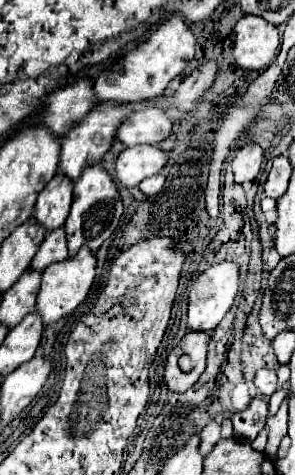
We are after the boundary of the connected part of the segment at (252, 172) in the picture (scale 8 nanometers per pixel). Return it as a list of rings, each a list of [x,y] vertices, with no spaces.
[[[247,143],[245,147],[241,147],[233,157],[235,181],[237,183],[253,181],[261,171],[261,163],[263,163],[263,149],[257,143]]]

